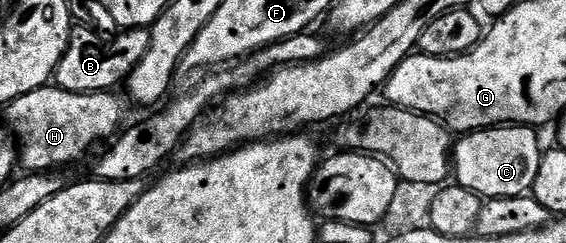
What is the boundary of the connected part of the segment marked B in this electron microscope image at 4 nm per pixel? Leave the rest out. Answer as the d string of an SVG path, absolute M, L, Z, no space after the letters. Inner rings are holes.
M75 26L70 33L68 47L58 68L54 71L53 82L72 93L108 91L117 88L128 79L132 69L148 53L150 33L145 27L132 27L119 30L118 35L101 35L86 27Z

